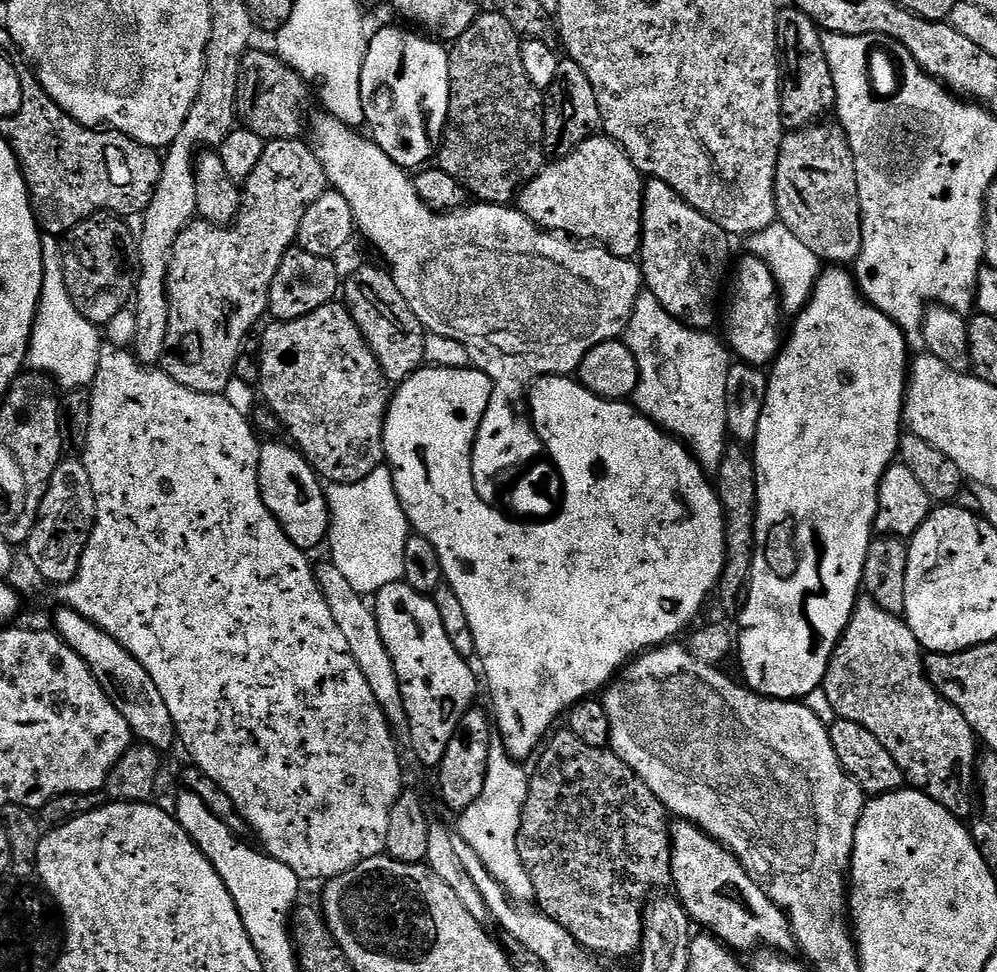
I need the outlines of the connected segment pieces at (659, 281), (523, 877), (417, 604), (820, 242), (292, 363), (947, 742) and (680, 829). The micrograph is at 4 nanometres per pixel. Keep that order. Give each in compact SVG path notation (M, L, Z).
M649 179L640 209L640 238L638 263L644 273L644 288L687 328L711 329L716 299L720 296L720 279L728 268L728 233L694 210L666 182Z
M493 743L486 770L486 786L482 794L478 794L478 802L471 804L458 816L460 820L458 835L466 838L474 854L482 858L482 866L486 866L490 874L494 874L496 881L517 902L528 902L534 897L530 874L526 874L522 858L518 854L518 830L530 779L526 768L524 772L524 767L521 761L514 760L508 755L503 744Z
M403 582L382 586L382 590L374 597L374 611L378 630L382 630L382 642L386 642L386 650L390 650L390 658L398 674L402 702L408 715L412 752L426 767L435 769L446 754L446 746L450 746L450 738L454 738L454 730L458 730L458 722L462 722L465 714L477 703L476 676L468 665L469 661L458 650L454 650L450 638L446 638L446 626L442 626L442 617L438 615L438 606L431 595Z
M816 122L789 131L776 162L776 214L821 262L855 265L862 249L858 185L847 136L836 122Z
M333 302L326 306L318 306L318 310L310 310L302 318L293 320L277 320L269 323L269 328L265 330L264 337L258 340L258 351L260 353L260 383L258 391L264 395L263 403L272 409L277 420L292 437L291 443L304 453L304 457L313 464L316 475L327 481L328 484L353 484L362 478L366 478L374 470L378 470L385 463L384 459L384 420L388 416L388 401L390 399L390 385L384 376L382 366L370 350L366 338L358 330L354 318L348 312L343 303Z
M857 599L850 622L832 651L823 692L839 719L858 722L886 746L905 781L917 792L934 798L950 814L973 815L978 737L962 710L946 702L928 680L920 643L907 620L882 610L878 602Z
M683 818L671 825L672 884L674 895L697 925L705 924L707 931L729 949L768 949L777 954L797 951L792 928L785 909L769 898L763 887L745 870L742 862L729 848L706 835L697 824Z

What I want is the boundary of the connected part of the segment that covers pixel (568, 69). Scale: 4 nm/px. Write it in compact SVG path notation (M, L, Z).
M561 59L558 75L546 90L544 97L544 155L553 161L569 156L582 142L592 139L601 131L600 107L586 70L578 62Z

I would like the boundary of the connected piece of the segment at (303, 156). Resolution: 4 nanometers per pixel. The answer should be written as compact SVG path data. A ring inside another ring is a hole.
M303 139L270 140L264 145L258 166L254 166L254 174L250 174L242 186L240 213L234 223L221 226L197 218L178 234L178 242L174 242L172 251L172 265L168 268L170 330L166 334L162 361L162 371L174 378L174 382L206 394L229 391L228 379L233 379L236 359L249 339L248 331L268 312L270 282L274 282L274 274L278 274L284 255L297 243L306 210L318 202L328 187L322 162L318 162L315 152Z

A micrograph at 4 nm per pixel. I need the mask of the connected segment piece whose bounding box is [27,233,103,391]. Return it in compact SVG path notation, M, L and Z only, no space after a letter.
M45 233L42 237L43 252L43 284L42 294L39 298L39 306L36 311L35 325L32 328L31 344L28 347L27 363L33 371L42 372L51 376L53 381L65 391L76 388L91 387L94 377L97 376L98 358L101 356L102 337L99 336L99 327L89 322L79 314L70 298L66 288L64 255L62 254L61 239Z

